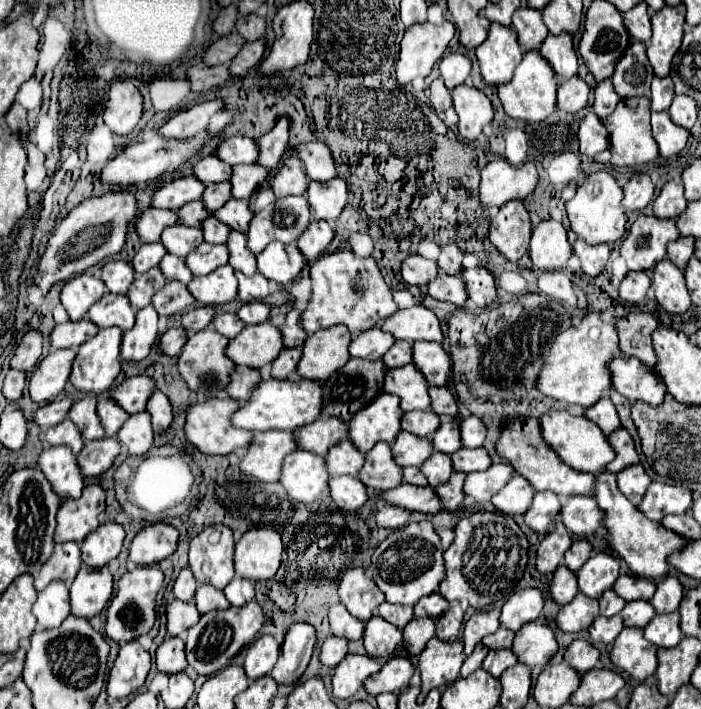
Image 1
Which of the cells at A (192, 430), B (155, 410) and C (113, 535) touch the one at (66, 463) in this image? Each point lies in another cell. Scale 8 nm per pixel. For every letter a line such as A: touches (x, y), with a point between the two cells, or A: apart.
A: apart
B: apart
C: apart

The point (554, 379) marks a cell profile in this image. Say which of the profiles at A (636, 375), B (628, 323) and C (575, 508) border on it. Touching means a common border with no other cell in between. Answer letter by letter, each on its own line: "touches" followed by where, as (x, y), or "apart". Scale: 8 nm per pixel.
A: touches (611, 372)
B: touches (618, 338)
C: apart

